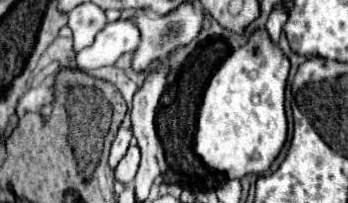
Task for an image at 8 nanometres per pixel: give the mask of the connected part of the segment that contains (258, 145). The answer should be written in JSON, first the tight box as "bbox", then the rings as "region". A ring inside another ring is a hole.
{"bbox":[193,29,289,179],"region":[[[265,29],[255,31],[241,49],[233,51],[221,63],[203,95],[193,143],[193,151],[207,167],[225,173],[229,179],[263,173],[271,167],[287,140],[283,107],[287,75],[289,61],[281,49],[271,43]]]}

